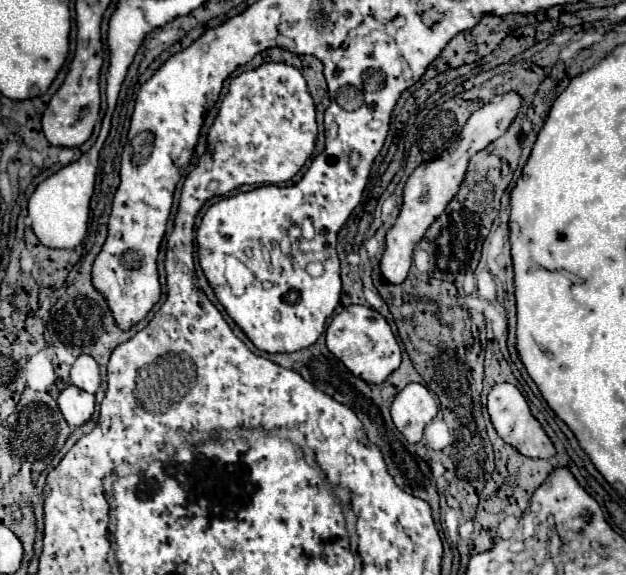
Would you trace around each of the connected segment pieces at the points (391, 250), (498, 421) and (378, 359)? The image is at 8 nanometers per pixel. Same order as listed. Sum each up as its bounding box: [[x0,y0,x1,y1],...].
[[380,92,520,284],[488,384,556,460],[326,306,400,384]]

